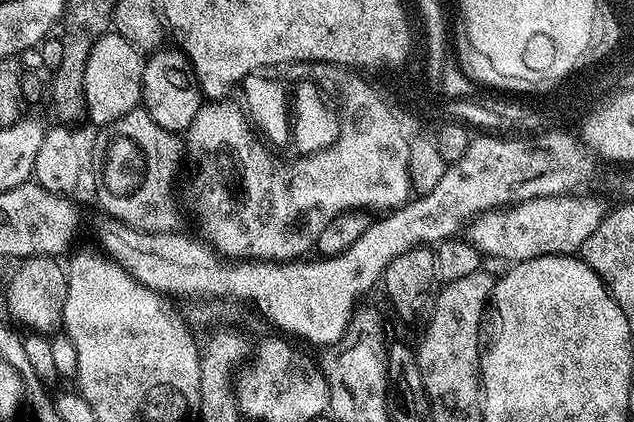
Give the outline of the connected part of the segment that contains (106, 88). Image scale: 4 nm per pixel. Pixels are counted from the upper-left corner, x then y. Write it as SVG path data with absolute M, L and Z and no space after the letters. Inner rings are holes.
M109 33L90 49L90 57L86 61L84 74L84 105L86 115L93 124L107 125L122 118L126 113L137 110L142 99L144 86L142 73L144 72L145 56L126 37Z

